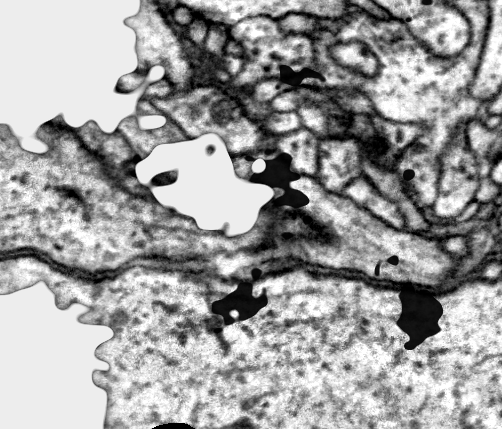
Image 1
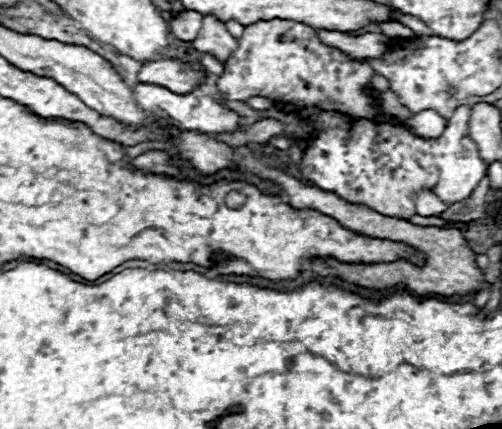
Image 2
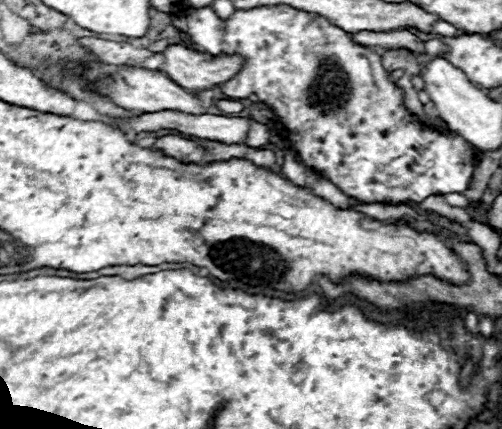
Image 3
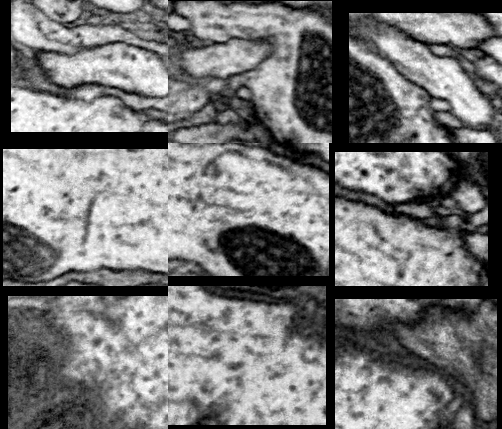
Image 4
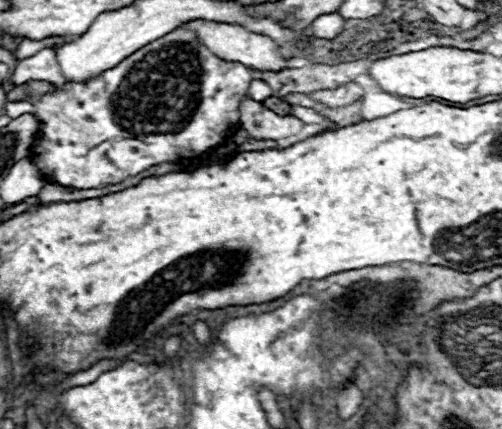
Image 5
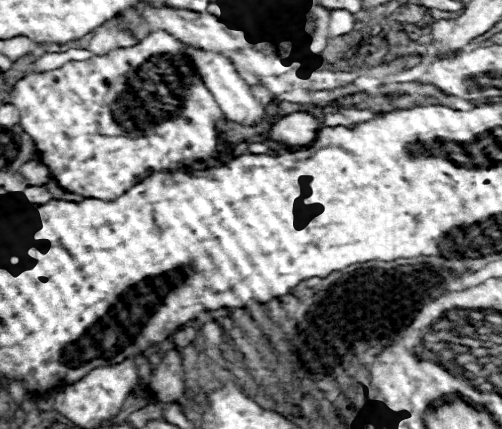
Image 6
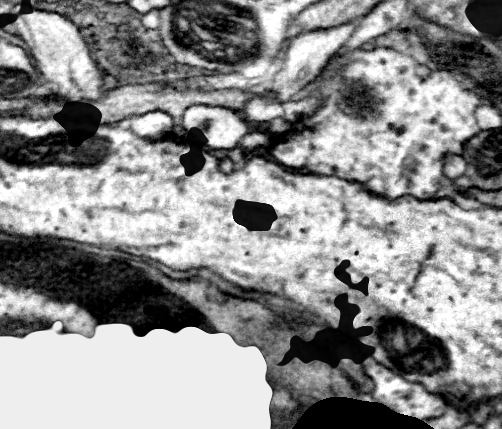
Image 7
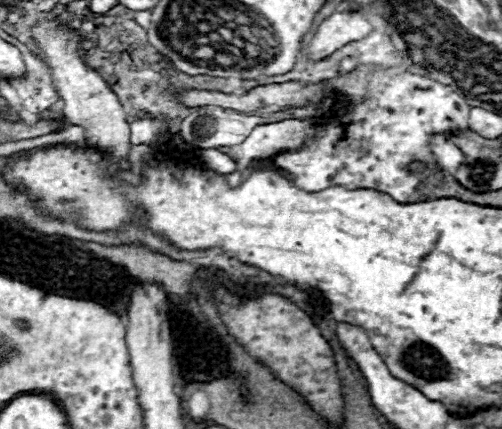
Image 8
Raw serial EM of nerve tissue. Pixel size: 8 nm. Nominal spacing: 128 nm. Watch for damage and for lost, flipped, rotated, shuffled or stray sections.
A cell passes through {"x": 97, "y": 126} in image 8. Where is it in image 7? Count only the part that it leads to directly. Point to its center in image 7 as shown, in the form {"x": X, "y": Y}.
{"x": 61, "y": 56}

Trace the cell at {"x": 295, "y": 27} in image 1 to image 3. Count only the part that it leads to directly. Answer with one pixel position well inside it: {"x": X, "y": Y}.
{"x": 380, "y": 41}

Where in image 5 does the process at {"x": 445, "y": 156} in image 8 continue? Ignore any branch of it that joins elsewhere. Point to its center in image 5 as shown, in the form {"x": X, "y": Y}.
{"x": 24, "y": 180}

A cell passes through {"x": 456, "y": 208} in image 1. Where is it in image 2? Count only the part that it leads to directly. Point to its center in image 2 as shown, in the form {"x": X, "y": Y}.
{"x": 362, "y": 155}

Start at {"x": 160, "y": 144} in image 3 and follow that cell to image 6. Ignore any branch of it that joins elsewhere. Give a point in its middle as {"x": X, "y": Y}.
{"x": 230, "y": 92}

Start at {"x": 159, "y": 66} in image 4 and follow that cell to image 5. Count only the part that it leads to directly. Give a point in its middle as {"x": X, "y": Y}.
{"x": 455, "y": 76}

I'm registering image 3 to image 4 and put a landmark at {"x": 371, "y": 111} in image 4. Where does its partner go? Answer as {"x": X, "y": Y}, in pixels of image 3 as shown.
{"x": 357, "y": 98}

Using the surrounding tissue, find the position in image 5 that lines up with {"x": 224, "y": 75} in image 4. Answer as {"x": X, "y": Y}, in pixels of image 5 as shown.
{"x": 273, "y": 74}

